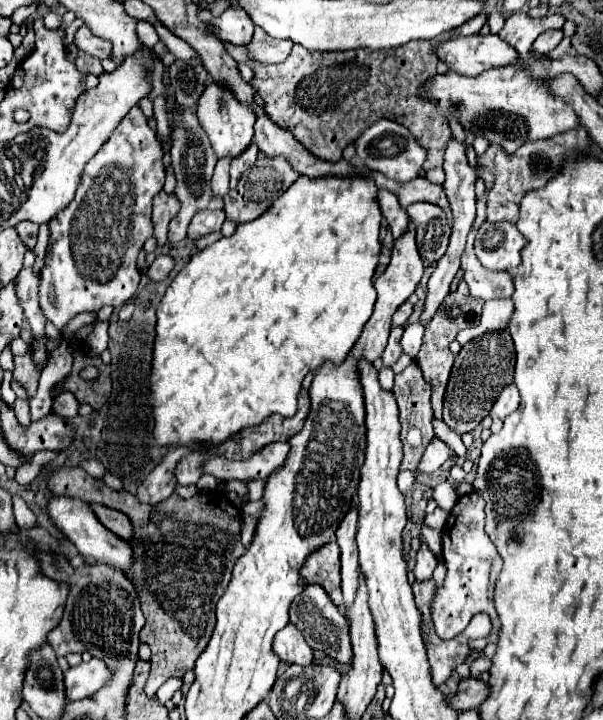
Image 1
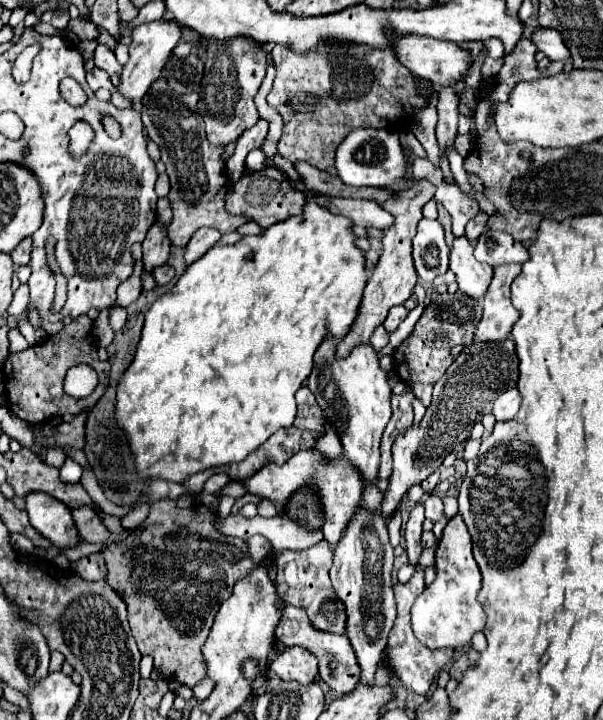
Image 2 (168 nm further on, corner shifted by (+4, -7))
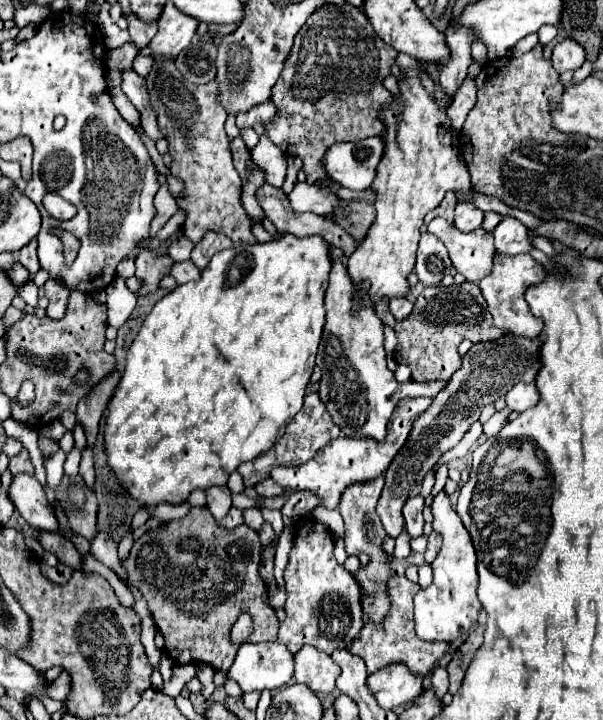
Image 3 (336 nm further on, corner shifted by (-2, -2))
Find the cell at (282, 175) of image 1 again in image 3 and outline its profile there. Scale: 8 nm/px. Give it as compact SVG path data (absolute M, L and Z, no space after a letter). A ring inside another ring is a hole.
M264 183L256 191L256 199L260 207L264 209L266 217L276 225L278 233L292 233L296 237L308 237L308 235L320 235L330 245L340 247L346 257L350 257L356 249L356 241L332 219L314 215L314 213L296 213L292 211L288 203L288 195L280 187L272 187Z

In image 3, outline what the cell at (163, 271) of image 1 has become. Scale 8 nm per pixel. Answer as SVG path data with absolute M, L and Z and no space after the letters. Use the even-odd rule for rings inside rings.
M182 261L182 263L174 263L170 275L178 281L178 285L188 283L188 281L196 281L200 277L200 271L194 267L192 261Z

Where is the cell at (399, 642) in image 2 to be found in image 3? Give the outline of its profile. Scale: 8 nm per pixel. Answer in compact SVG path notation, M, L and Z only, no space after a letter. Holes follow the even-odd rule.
M404 575L402 577L392 577L390 579L390 599L392 599L392 609L384 621L384 625L376 627L372 623L366 623L358 637L352 641L350 651L366 661L366 667L370 673L376 673L378 669L384 669L392 663L404 663L414 675L426 677L434 665L448 653L450 643L438 643L438 641L422 641L418 639L414 631L414 595L420 591L418 583L408 581Z

